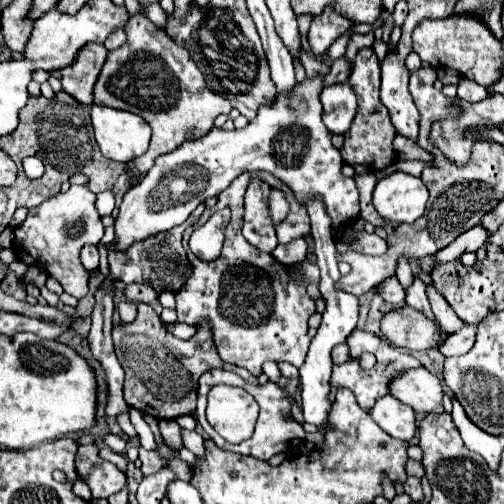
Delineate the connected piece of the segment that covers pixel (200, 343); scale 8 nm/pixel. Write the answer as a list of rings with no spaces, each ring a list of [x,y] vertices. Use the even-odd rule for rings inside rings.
[[[138,304],[136,320],[130,324],[120,322],[118,326],[114,326],[112,340],[114,340],[116,356],[126,374],[124,400],[132,408],[136,408],[142,414],[148,414],[156,420],[192,414],[196,408],[198,378],[210,368],[232,370],[247,382],[259,386],[257,377],[245,368],[236,365],[230,366],[220,360],[216,344],[214,344],[214,336],[212,336],[212,326],[208,322],[198,324],[196,334],[190,340],[178,340],[162,328],[160,316],[154,312],[152,306]]]

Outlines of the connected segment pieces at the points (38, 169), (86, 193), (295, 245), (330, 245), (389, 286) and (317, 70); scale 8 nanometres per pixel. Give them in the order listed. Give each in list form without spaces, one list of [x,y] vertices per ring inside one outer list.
[[[27,157],[24,159],[24,171],[31,179],[37,179],[44,173],[44,165],[37,157]]]
[[[70,186],[68,192],[60,192],[54,198],[42,202],[28,210],[28,218],[14,230],[14,250],[18,260],[28,266],[38,266],[56,278],[62,288],[74,298],[84,298],[88,294],[90,272],[80,262],[80,250],[88,242],[100,242],[104,236],[104,226],[100,214],[94,208],[96,194],[84,186]]]
[[[302,238],[292,240],[290,244],[278,244],[276,250],[272,252],[272,256],[280,262],[280,264],[296,264],[302,262],[306,258],[306,242]]]
[[[308,204],[308,214],[312,220],[312,236],[316,240],[316,264],[320,268],[320,292],[322,298],[326,302],[326,308],[322,312],[322,322],[318,328],[318,334],[314,336],[306,362],[300,368],[300,384],[302,384],[302,410],[304,410],[304,420],[312,422],[312,424],[322,424],[328,420],[330,410],[332,410],[332,402],[328,398],[330,394],[330,376],[332,376],[332,358],[330,352],[336,344],[344,342],[350,332],[356,328],[356,320],[358,320],[358,298],[344,292],[342,288],[338,288],[338,281],[341,277],[338,269],[338,260],[336,258],[336,244],[330,232],[330,220],[328,214],[324,212],[324,208],[320,208],[320,204]]]
[[[396,276],[384,280],[384,282],[378,286],[378,292],[380,292],[380,296],[382,296],[386,302],[390,302],[390,304],[402,304],[404,298],[406,298],[406,292],[402,290],[402,286],[400,286],[400,282],[398,282]]]
[[[301,48],[301,59],[307,78],[314,78],[318,74],[326,75],[330,71],[330,67],[319,60],[315,60],[303,48]]]

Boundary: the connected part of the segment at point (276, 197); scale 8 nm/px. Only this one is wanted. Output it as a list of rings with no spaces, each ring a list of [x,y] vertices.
[[[272,190],[270,192],[270,214],[272,214],[274,224],[278,224],[280,220],[284,220],[286,212],[288,212],[288,202],[286,202],[284,194],[278,192],[278,190]]]

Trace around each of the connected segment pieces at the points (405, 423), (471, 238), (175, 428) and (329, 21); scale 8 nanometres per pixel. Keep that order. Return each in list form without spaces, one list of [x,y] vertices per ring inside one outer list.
[[[390,394],[376,400],[376,404],[370,410],[370,416],[392,438],[408,442],[414,436],[414,410]]]
[[[476,226],[464,234],[460,234],[452,244],[448,244],[448,248],[442,248],[440,252],[436,252],[432,258],[436,264],[444,264],[444,262],[454,262],[458,260],[464,252],[476,252],[482,244],[486,244],[488,234],[484,232],[484,228]]]
[[[162,420],[162,422],[160,422],[160,434],[162,434],[164,442],[166,442],[170,448],[180,448],[180,446],[182,446],[180,426],[176,424],[176,420]]]
[[[326,8],[320,16],[314,16],[310,30],[308,30],[308,40],[310,40],[310,50],[314,56],[322,56],[330,44],[348,28],[352,22],[340,14],[336,14],[332,8]]]

